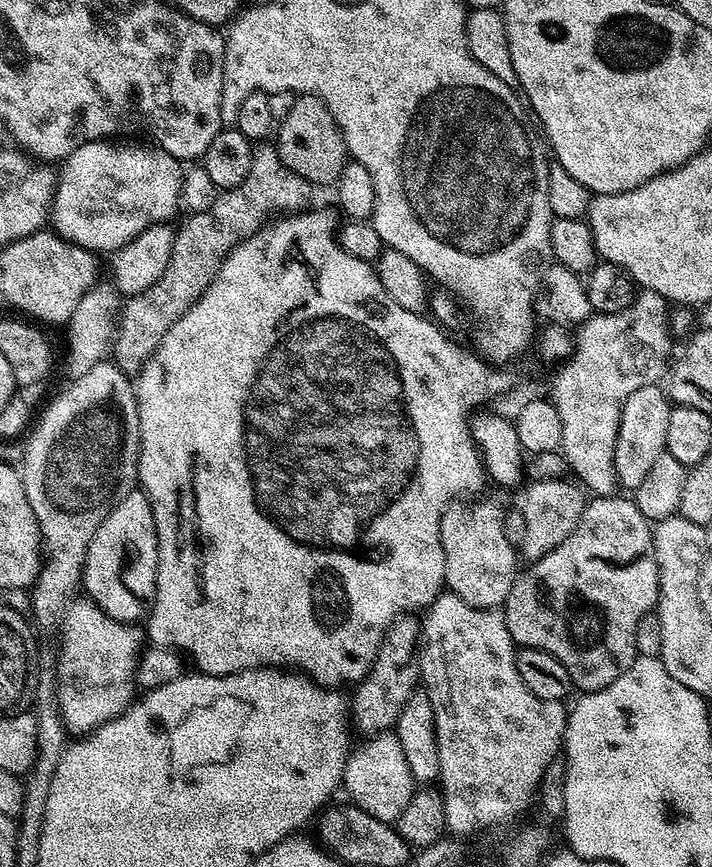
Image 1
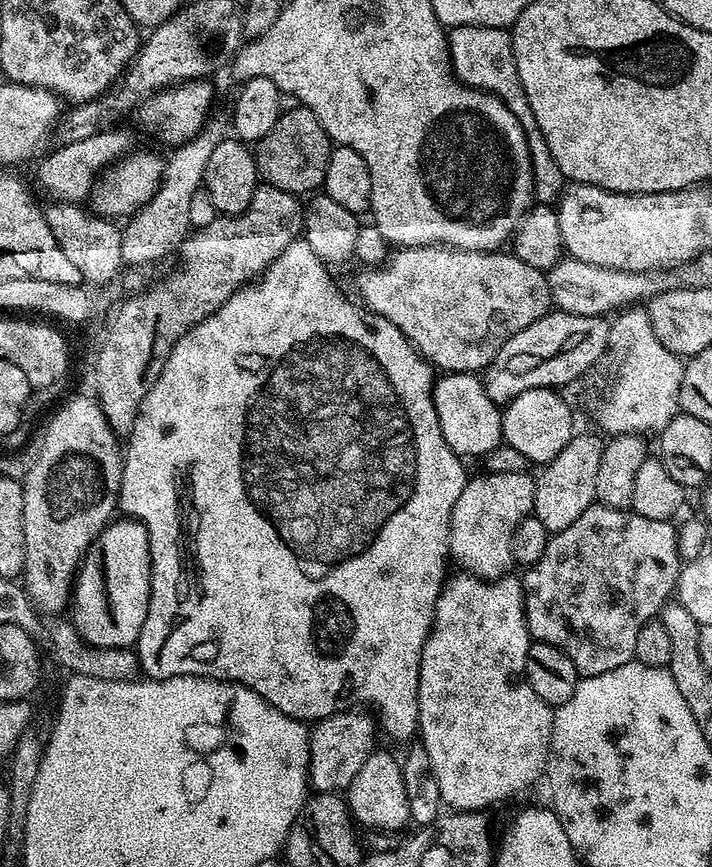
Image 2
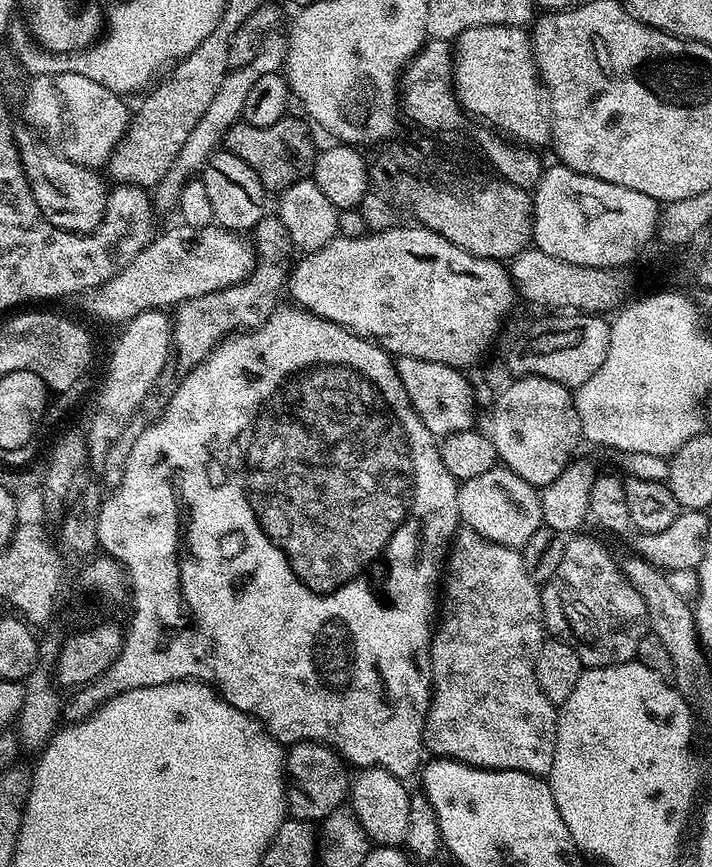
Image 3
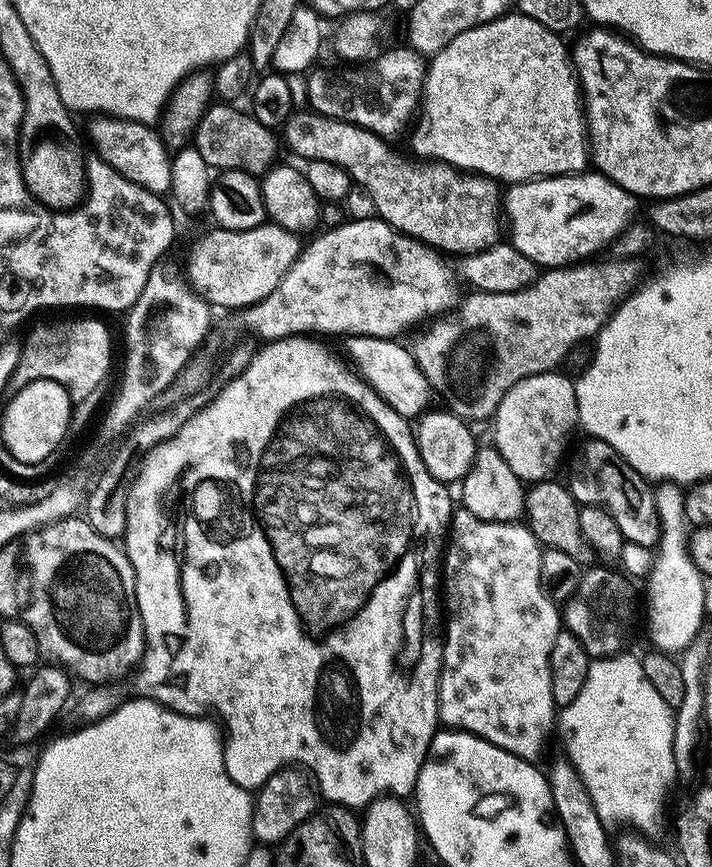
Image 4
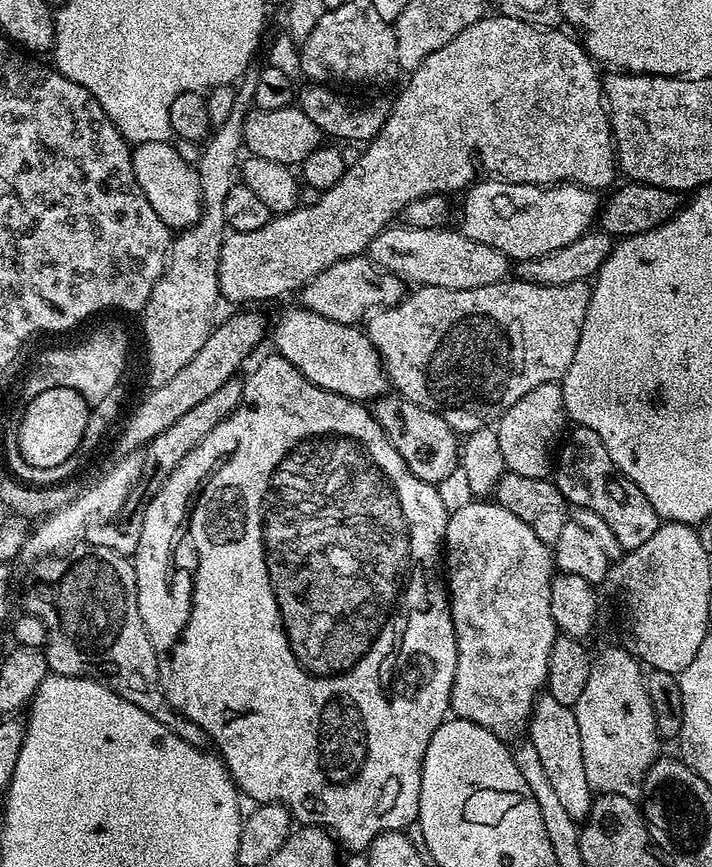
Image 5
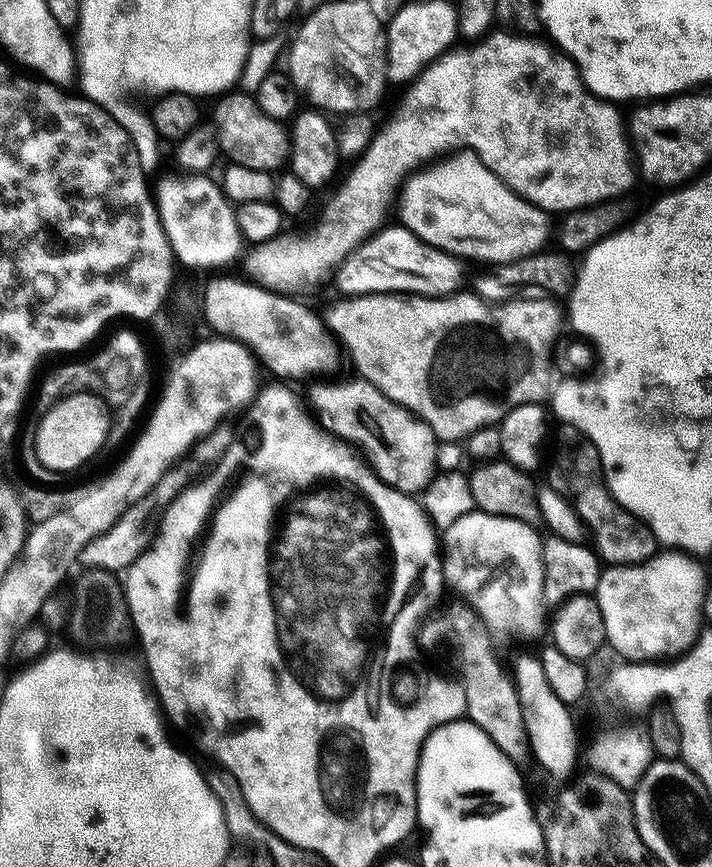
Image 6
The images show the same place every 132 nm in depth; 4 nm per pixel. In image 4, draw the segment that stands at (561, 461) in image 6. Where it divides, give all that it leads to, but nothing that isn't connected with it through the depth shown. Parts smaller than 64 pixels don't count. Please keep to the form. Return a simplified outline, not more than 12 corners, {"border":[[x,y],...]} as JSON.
{"border":[[601,440],[571,453],[568,493],[603,506],[629,544],[655,549],[649,481]]}

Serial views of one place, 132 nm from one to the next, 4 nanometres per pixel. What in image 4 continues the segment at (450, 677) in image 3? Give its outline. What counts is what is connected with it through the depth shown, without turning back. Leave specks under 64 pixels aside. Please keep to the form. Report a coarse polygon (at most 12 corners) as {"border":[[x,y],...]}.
{"border":[[460,506],[439,723],[539,761],[562,612],[523,523]]}

